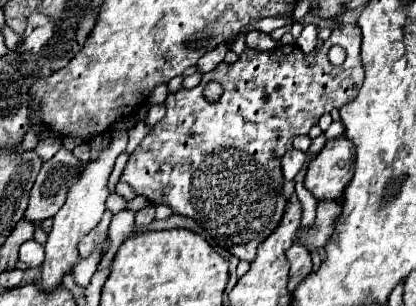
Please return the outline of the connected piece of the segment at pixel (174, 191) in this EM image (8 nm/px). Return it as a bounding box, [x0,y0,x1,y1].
[120,24,364,262]

